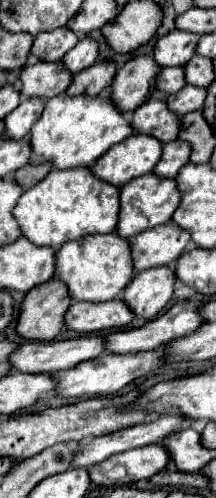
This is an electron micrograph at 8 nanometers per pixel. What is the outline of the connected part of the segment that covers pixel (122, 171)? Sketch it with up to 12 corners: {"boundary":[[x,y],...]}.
{"boundary":[[132,135],[92,167],[98,179],[122,187],[150,173],[162,141]]}

